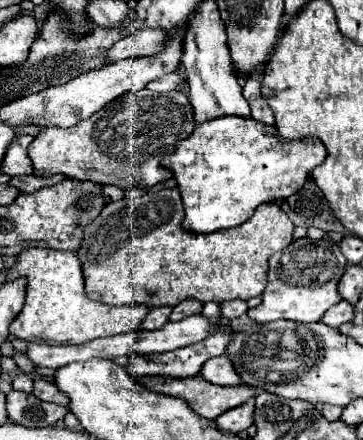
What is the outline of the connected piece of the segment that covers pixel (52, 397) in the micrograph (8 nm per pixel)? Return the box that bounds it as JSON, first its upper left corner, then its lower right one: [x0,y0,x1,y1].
[33,380,69,406]

